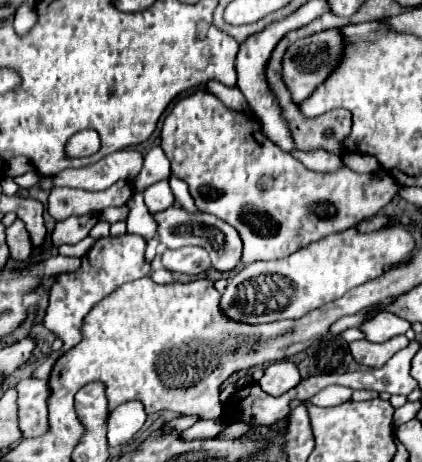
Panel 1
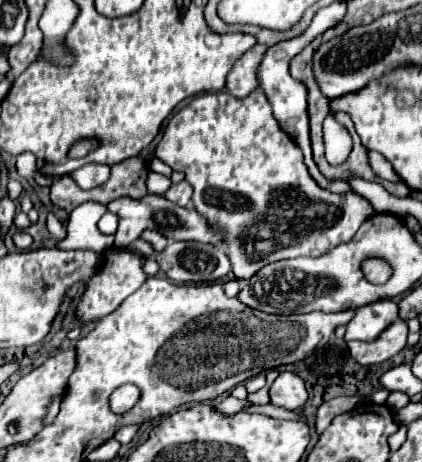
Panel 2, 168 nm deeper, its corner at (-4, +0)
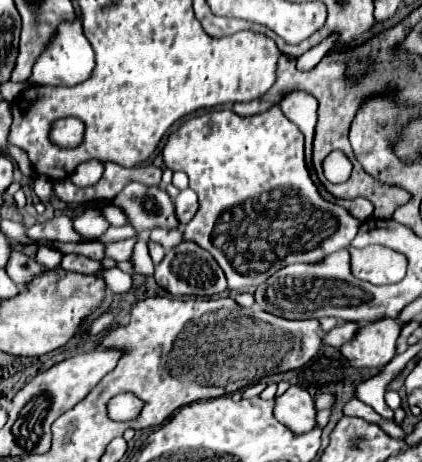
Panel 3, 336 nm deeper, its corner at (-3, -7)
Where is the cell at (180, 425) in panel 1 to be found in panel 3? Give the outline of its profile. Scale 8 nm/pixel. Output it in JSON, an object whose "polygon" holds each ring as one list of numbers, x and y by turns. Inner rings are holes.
{"polygon":[[291,386,283,396,275,398,275,418,295,434,315,428,315,404,311,394,301,386]]}

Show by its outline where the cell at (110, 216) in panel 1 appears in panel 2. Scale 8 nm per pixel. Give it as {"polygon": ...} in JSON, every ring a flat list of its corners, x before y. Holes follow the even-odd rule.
{"polygon":[[146,195,142,199,132,199,132,197,118,197,116,201,110,201,108,203,108,211,116,213,120,217,120,225,118,225,118,231,116,231,116,239,114,239,114,245,116,247,128,247,134,239,138,239,142,235,142,231,146,229,154,229,154,231,160,231,164,237,168,239,176,239,176,241,204,241,204,243,216,243,216,245,222,245,222,235,216,235,210,231,208,227,208,221,198,215,198,211,194,209,186,209,186,207,180,207,172,201,168,201,166,197,162,195]]}

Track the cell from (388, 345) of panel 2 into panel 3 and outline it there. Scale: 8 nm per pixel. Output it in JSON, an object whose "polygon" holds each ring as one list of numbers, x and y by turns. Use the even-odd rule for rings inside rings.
{"polygon":[[377,320,375,324,365,324,357,332,355,340,341,346,341,354,353,368,383,368,395,356,399,334,401,326,397,320]]}

